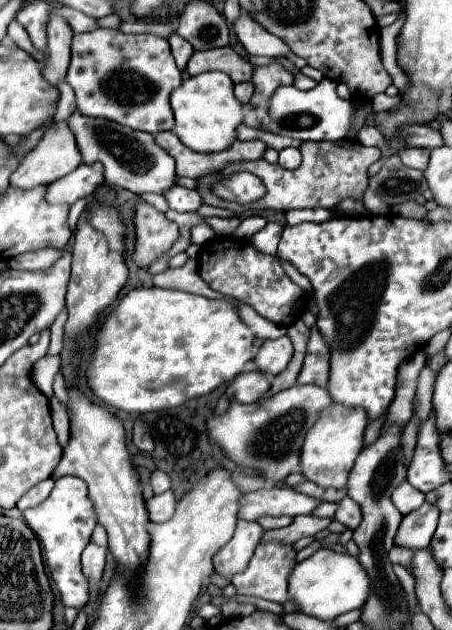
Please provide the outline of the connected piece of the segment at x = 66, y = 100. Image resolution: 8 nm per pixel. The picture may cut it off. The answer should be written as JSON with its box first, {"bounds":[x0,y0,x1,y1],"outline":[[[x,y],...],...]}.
{"bounds":[53,83,75,121],"outline":[[[61,83],[59,85],[61,89],[61,99],[59,99],[59,105],[57,105],[57,113],[55,113],[55,119],[53,121],[65,121],[69,117],[69,113],[73,113],[75,109],[75,95],[73,95],[73,89],[67,85],[67,83]]]}

